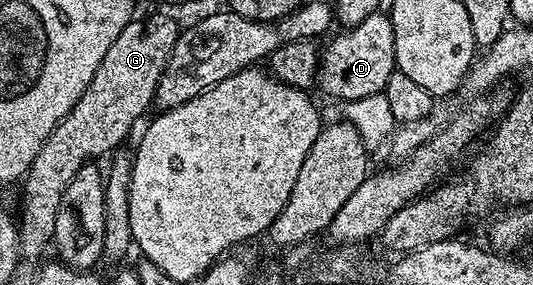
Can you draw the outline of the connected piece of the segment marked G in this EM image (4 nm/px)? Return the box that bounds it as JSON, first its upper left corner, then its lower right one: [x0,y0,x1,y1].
[17,16,181,269]

